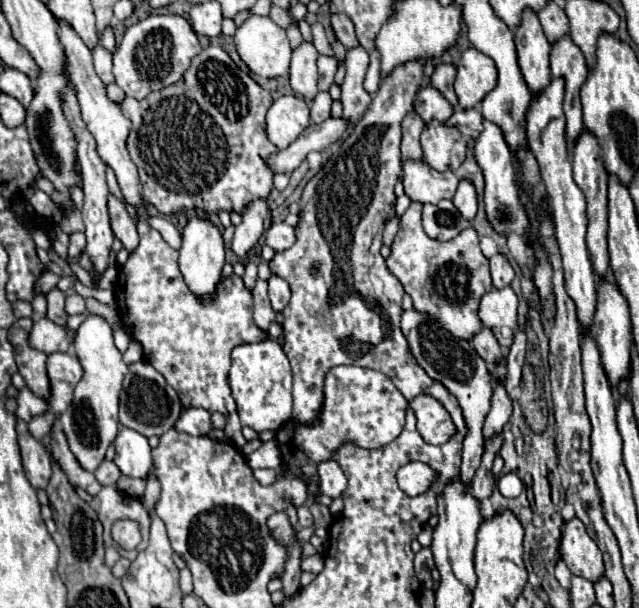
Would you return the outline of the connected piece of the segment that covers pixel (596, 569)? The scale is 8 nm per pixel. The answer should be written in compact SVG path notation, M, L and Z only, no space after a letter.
M573 518L565 524L559 554L571 574L587 578L591 582L599 582L605 576L605 566L601 558L601 550L589 538L583 522Z

